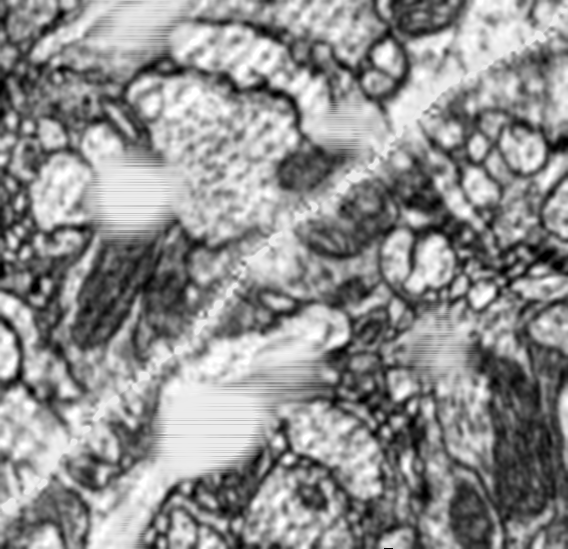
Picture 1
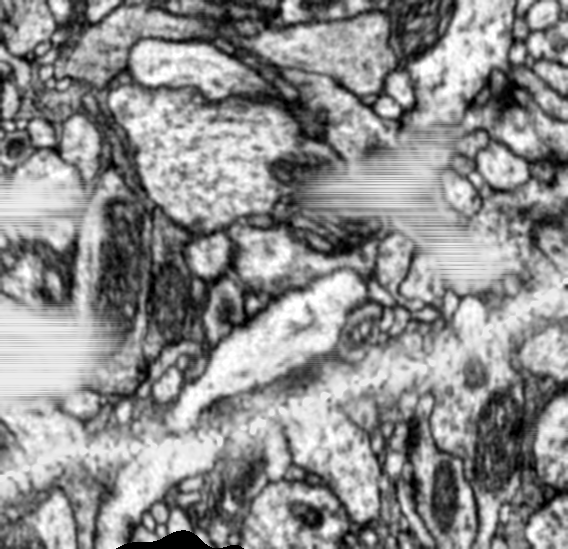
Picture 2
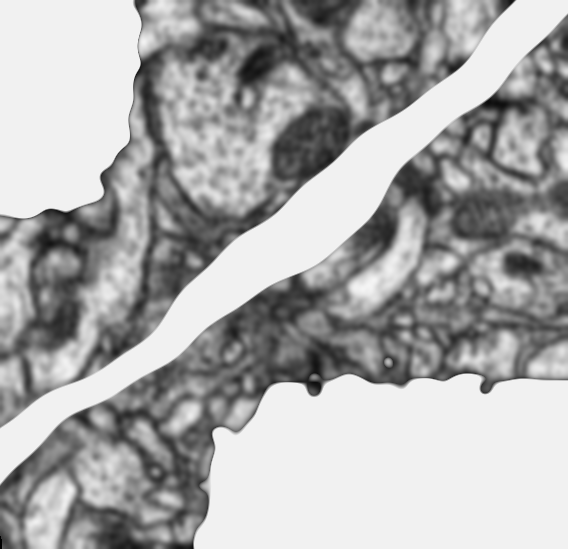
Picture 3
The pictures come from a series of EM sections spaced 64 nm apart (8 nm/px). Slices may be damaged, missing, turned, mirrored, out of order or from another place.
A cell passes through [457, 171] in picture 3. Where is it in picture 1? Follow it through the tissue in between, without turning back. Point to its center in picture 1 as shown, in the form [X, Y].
[480, 189]

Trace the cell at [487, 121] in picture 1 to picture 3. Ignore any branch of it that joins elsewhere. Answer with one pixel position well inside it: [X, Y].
[482, 137]

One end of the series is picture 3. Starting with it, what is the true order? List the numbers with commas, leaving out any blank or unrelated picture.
3, 2, 1

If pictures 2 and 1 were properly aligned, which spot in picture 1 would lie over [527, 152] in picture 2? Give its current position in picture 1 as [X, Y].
[551, 131]

